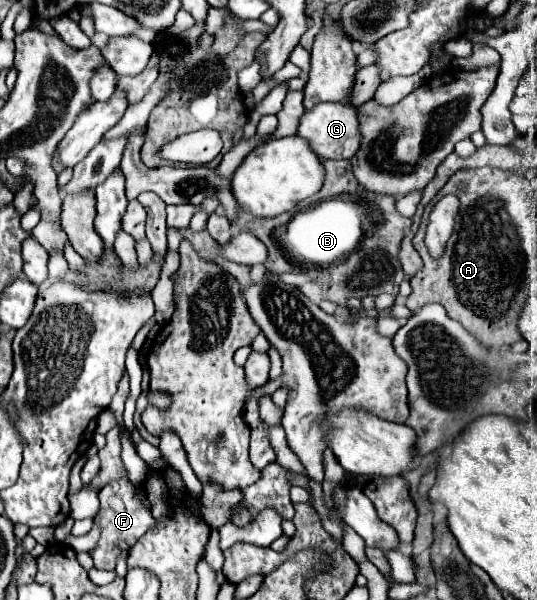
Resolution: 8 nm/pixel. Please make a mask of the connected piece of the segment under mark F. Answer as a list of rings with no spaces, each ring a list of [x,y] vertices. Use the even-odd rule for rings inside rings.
[[[126,476],[120,480],[112,480],[108,482],[100,492],[100,510],[94,516],[94,520],[98,520],[100,524],[100,540],[96,544],[96,548],[92,548],[88,554],[94,560],[94,568],[98,570],[114,570],[116,568],[116,560],[120,554],[128,554],[130,548],[136,544],[136,540],[150,528],[154,526],[154,518],[150,514],[150,510],[146,510],[140,500],[136,498],[138,488],[134,482],[130,482]]]

